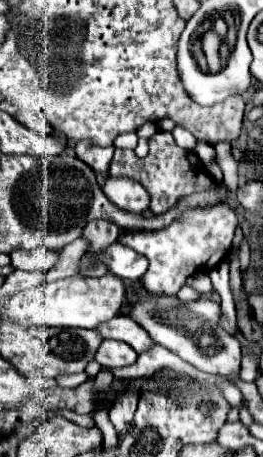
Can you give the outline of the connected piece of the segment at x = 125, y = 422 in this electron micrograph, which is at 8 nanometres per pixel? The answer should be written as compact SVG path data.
M125 395L125 399L117 399L109 411L109 419L115 425L115 431L119 437L123 437L133 423L133 413L137 409L137 397L135 395Z

